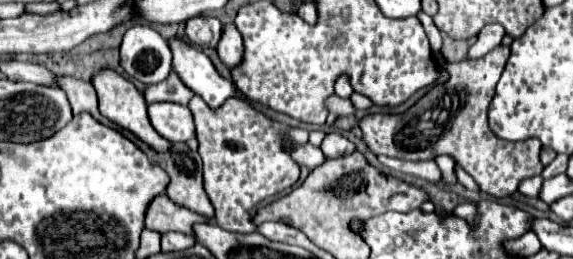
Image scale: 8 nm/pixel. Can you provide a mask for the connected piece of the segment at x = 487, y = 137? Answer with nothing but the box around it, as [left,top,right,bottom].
[359,46,543,198]

